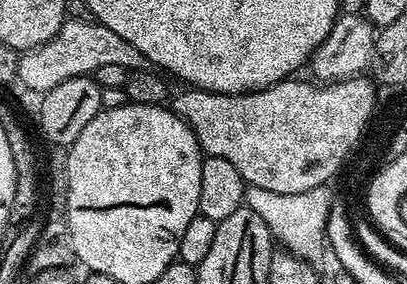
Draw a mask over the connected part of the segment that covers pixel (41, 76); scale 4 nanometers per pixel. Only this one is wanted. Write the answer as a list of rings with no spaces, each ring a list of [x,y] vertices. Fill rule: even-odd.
[[[65,20],[62,28],[58,28],[49,42],[19,55],[17,79],[19,85],[24,85],[26,89],[43,92],[58,88],[62,80],[95,75],[96,70],[106,64],[118,64],[130,72],[143,70],[149,65],[146,56],[142,56],[142,52],[138,52],[134,44],[122,40],[122,36],[110,32],[110,28],[106,28],[101,22]]]

